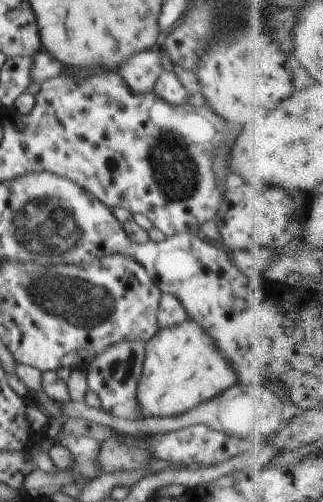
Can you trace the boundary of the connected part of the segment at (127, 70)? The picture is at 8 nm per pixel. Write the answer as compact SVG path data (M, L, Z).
M154 51L134 53L134 57L126 61L122 69L118 67L117 75L120 75L135 93L152 92L154 83L158 81L163 71L162 63L160 63L161 54L162 52L154 53Z

